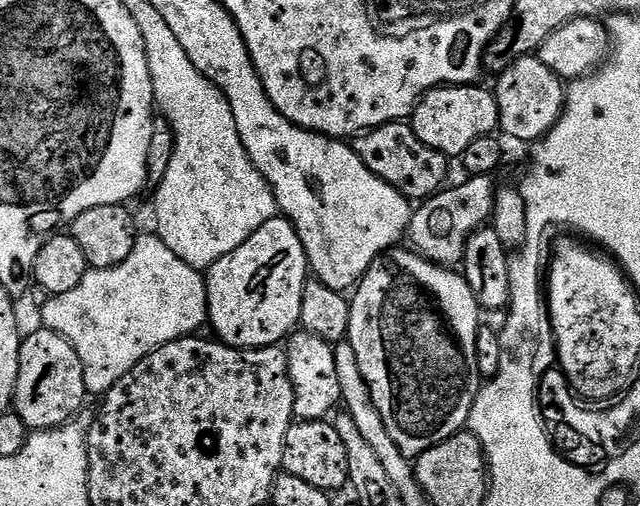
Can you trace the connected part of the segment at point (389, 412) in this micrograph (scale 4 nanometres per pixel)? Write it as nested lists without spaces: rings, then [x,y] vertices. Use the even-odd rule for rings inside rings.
[[[386,249],[382,251],[381,256],[369,266],[367,273],[352,292],[349,304],[351,321],[349,322],[347,342],[351,345],[351,349],[355,349],[355,357],[359,357],[359,373],[363,373],[363,381],[367,381],[367,389],[371,389],[375,409],[379,409],[379,413],[383,417],[383,425],[387,425],[387,433],[391,433],[391,441],[395,441],[395,445],[399,445],[399,449],[406,455],[416,457],[422,455],[427,449],[439,445],[444,439],[450,439],[468,424],[472,403],[476,399],[479,384],[482,382],[475,357],[475,341],[483,326],[483,320],[481,320],[483,308],[460,270],[432,263],[431,260],[418,255],[416,250],[401,250]]]

